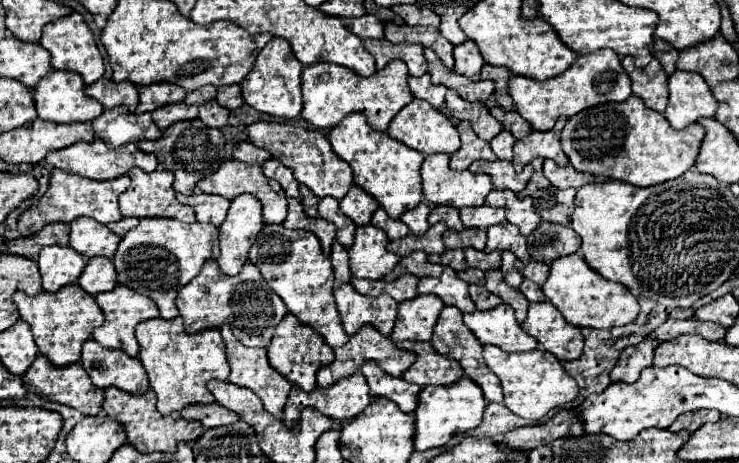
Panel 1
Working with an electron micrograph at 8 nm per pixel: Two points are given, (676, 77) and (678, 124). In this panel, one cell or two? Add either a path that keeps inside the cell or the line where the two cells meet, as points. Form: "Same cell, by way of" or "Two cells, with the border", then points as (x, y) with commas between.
Same cell, by way of (689, 99)

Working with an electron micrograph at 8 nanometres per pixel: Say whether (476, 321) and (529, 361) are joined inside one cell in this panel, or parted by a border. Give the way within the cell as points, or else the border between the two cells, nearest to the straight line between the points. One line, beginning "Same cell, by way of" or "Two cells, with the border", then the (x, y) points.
Two cells, with the border (484, 347), (486, 345), (498, 346), (501, 350), (504, 350), (508, 353), (532, 352), (533, 350), (536, 350), (538, 347)

